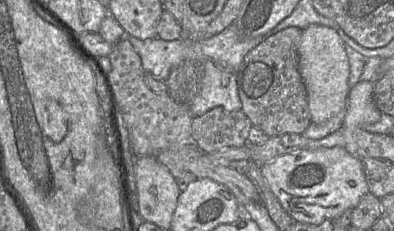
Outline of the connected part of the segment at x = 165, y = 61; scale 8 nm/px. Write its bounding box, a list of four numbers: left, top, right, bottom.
[123,23,267,117]

